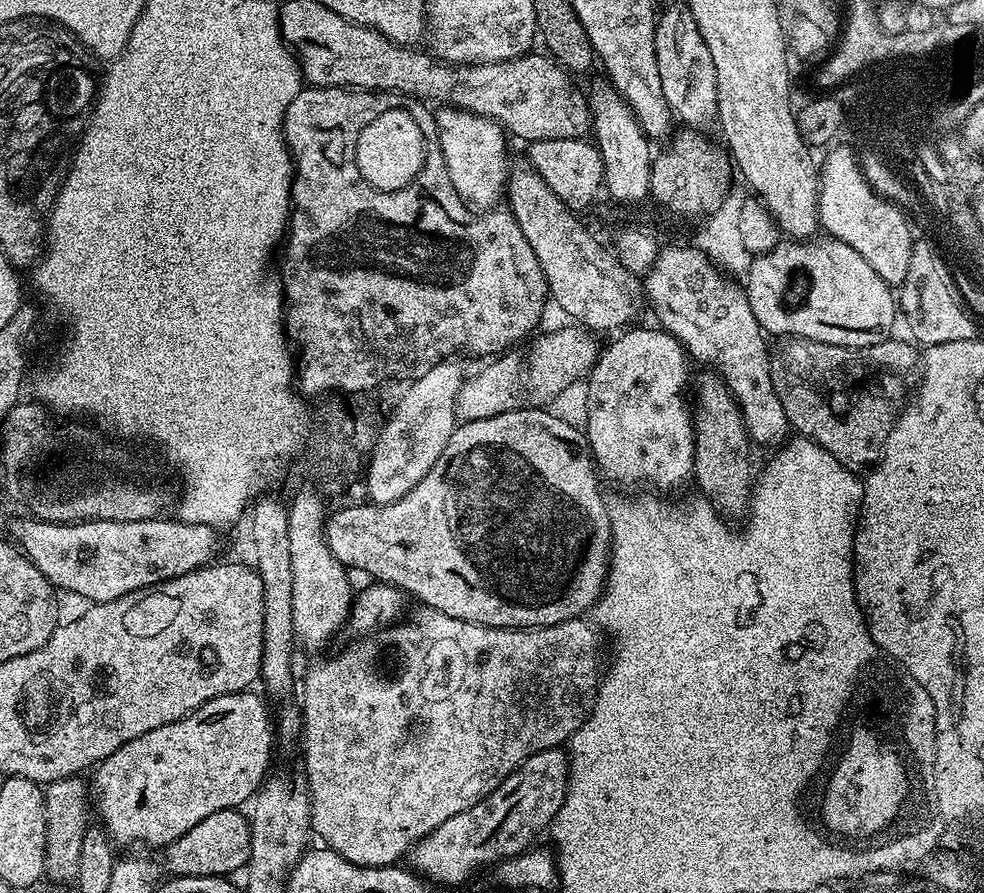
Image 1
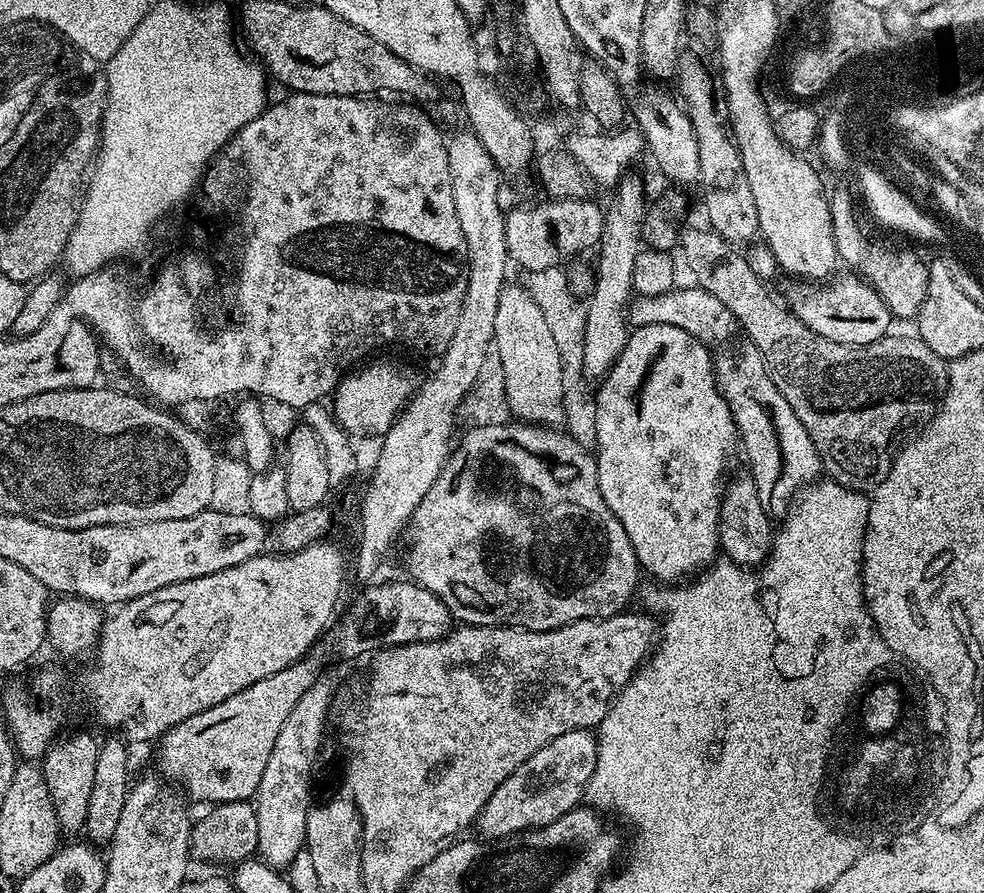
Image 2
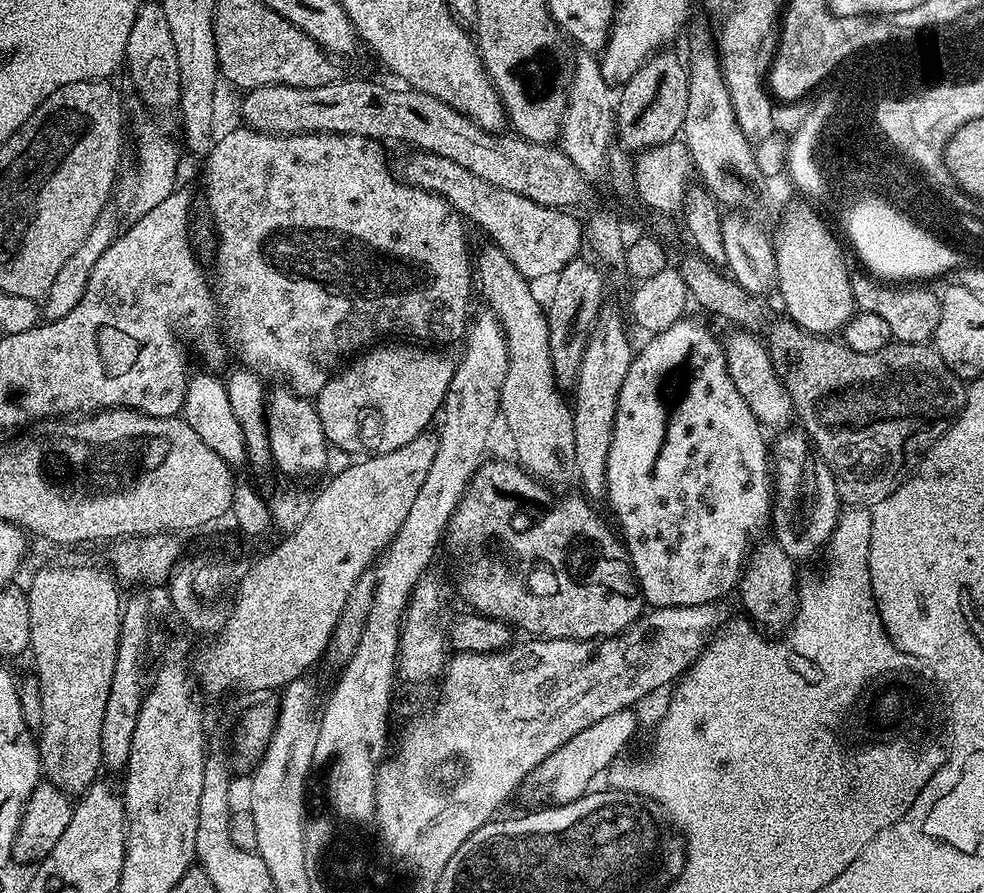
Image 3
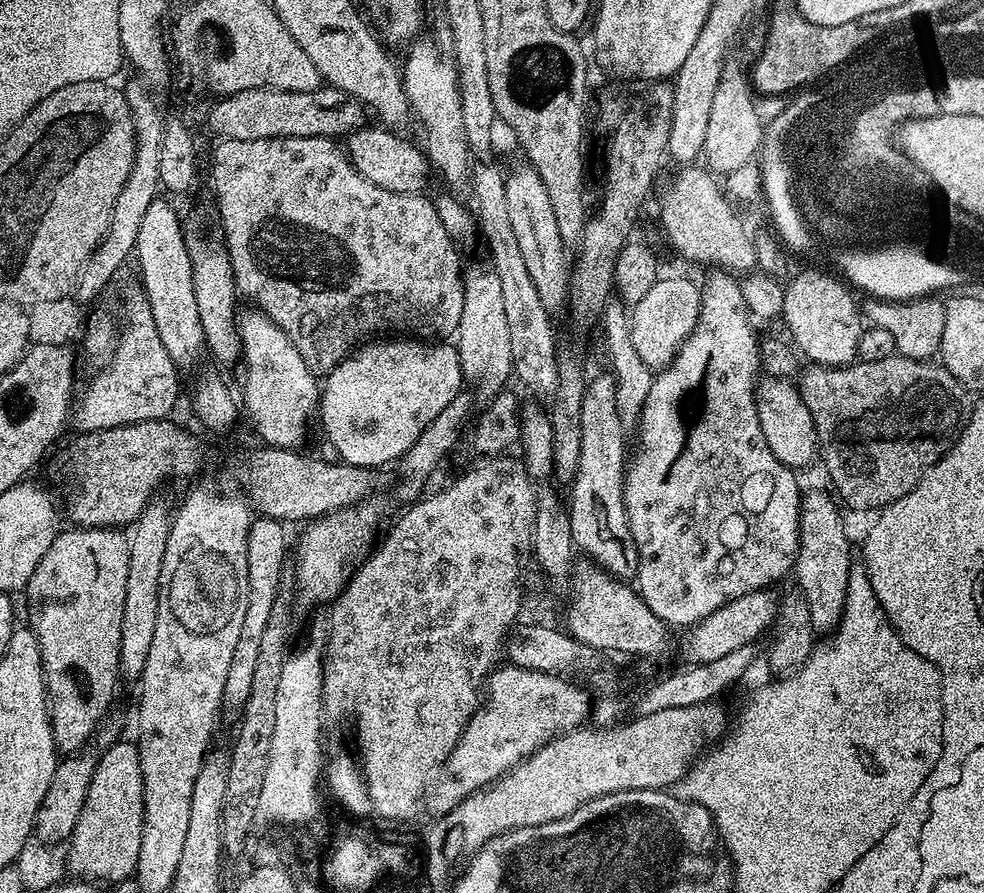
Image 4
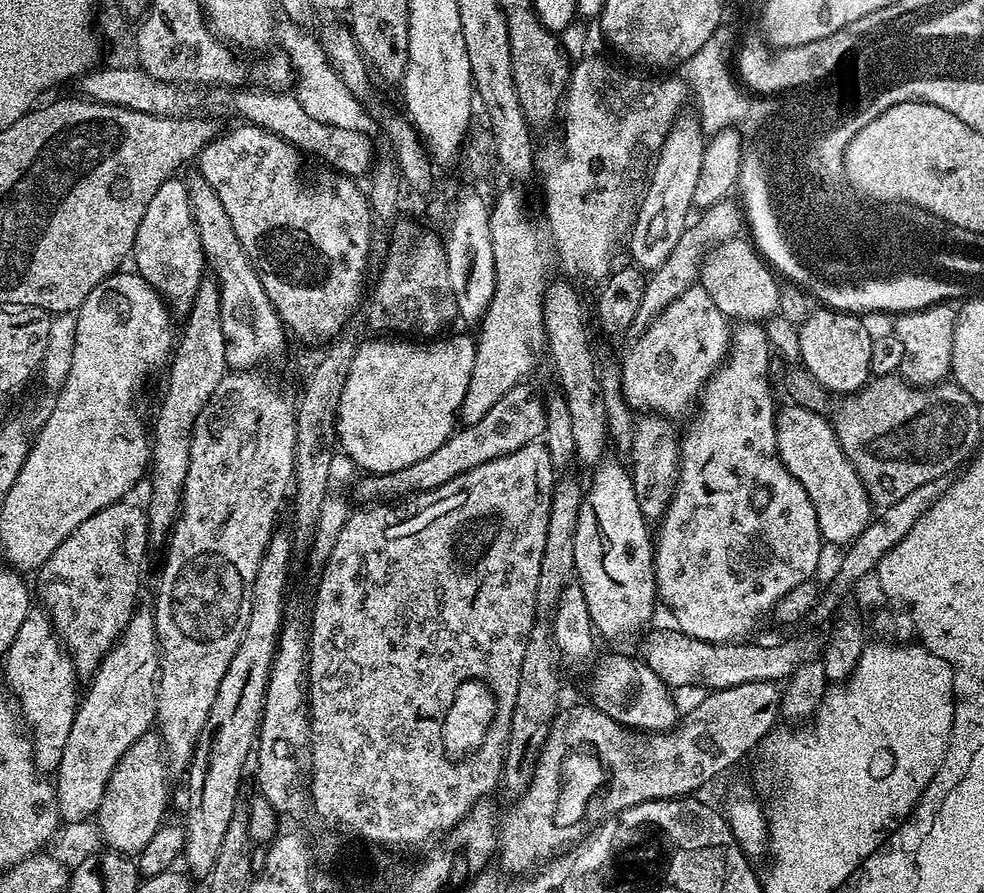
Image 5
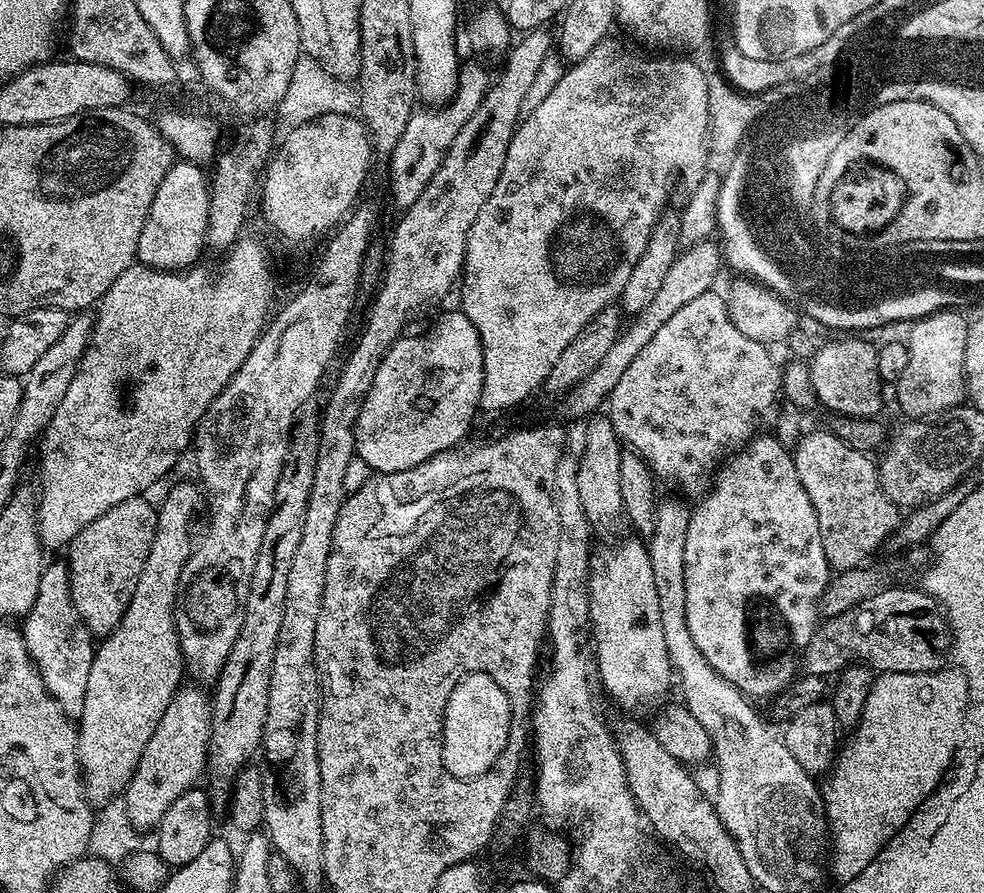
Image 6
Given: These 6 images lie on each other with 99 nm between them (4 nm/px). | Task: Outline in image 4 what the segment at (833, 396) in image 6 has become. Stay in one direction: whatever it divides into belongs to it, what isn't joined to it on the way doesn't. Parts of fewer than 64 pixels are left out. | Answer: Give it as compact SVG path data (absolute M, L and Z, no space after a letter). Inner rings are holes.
M816 266L804 267L808 268L802 269L798 274L796 272L787 281L782 322L788 327L786 332L791 343L804 356L808 355L812 364L823 364L825 368L842 368L853 363L860 351L860 339L866 331L861 305L860 308L856 305L856 300L852 297L853 289L846 286L843 279Z

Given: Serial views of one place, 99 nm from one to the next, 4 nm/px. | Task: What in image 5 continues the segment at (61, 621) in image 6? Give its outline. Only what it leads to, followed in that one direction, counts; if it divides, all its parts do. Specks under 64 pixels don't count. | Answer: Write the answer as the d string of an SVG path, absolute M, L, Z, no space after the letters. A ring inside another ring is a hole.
M29 611L26 622L22 622L18 634L14 634L14 642L3 653L2 660L3 683L10 689L23 723L30 729L36 766L41 773L51 773L62 762L62 750L66 746L66 738L70 738L70 726L74 726L78 677L72 657L60 643L47 612Z

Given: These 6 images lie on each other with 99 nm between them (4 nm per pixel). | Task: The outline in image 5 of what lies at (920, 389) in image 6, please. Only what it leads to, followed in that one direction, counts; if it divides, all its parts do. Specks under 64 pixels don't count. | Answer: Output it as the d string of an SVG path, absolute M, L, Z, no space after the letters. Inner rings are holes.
M936 303L914 312L901 312L895 317L894 334L906 349L899 377L913 388L931 388L949 379L952 370L952 339L957 309L951 303Z

